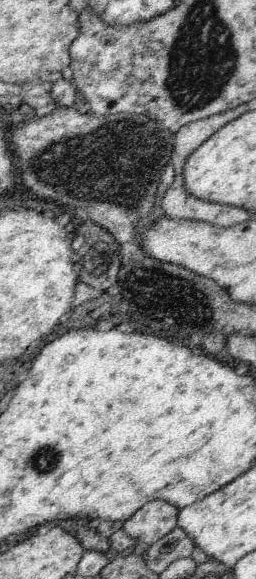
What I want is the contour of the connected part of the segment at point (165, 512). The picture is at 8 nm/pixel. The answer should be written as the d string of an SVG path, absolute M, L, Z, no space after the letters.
M154 500L126 520L122 529L137 543L149 546L169 536L169 532L177 528L177 514L179 508L171 506L165 500Z

